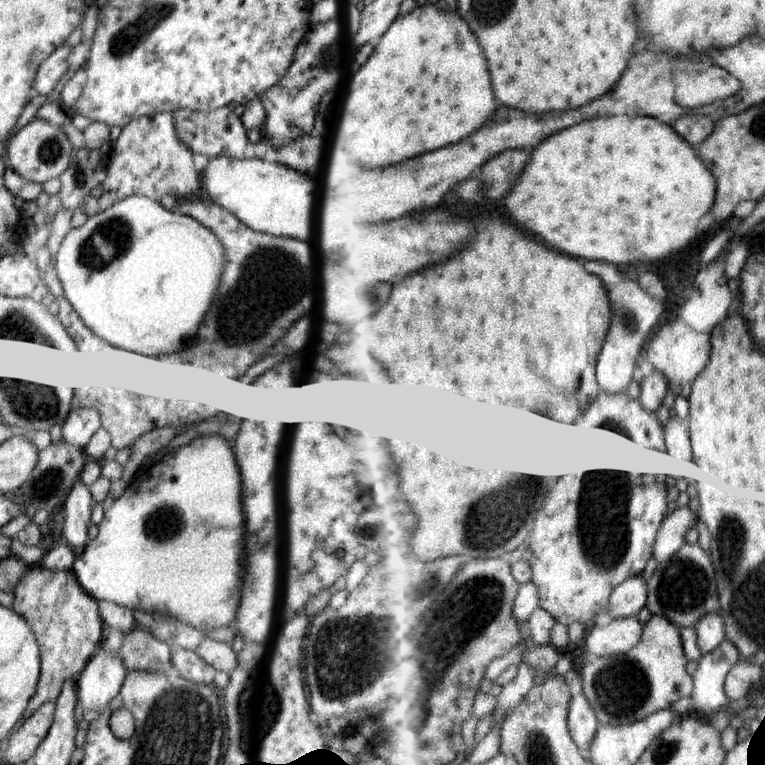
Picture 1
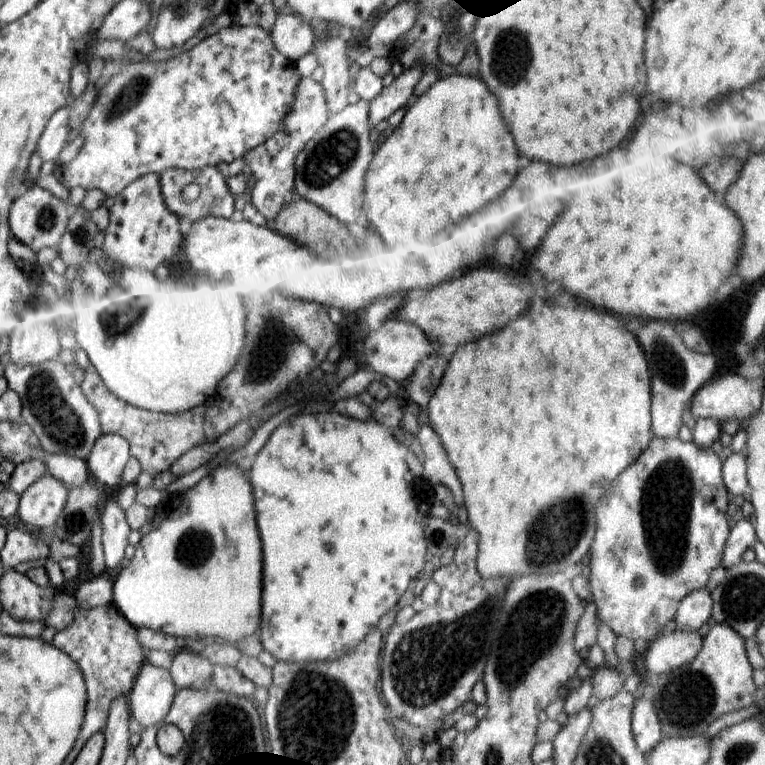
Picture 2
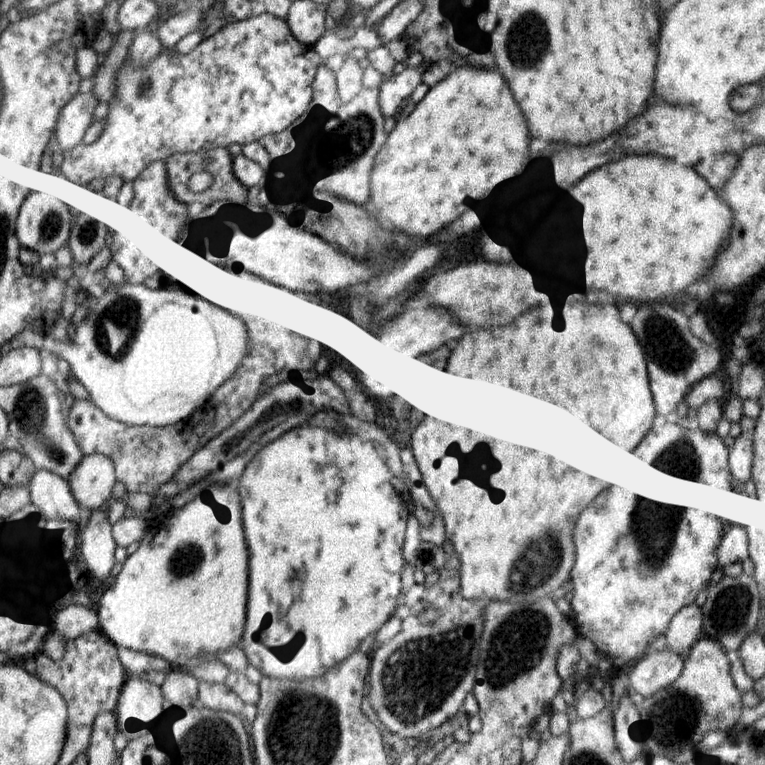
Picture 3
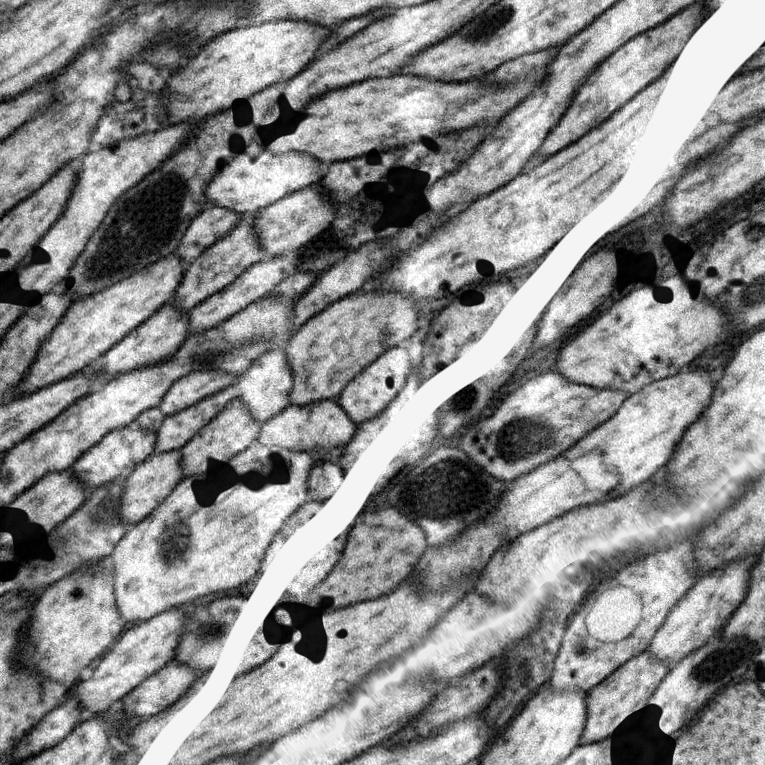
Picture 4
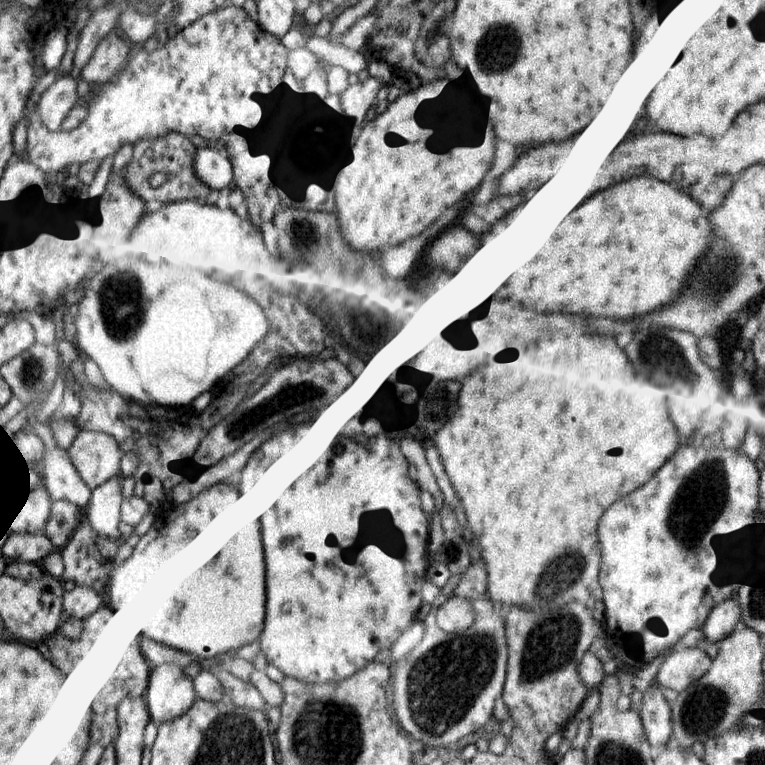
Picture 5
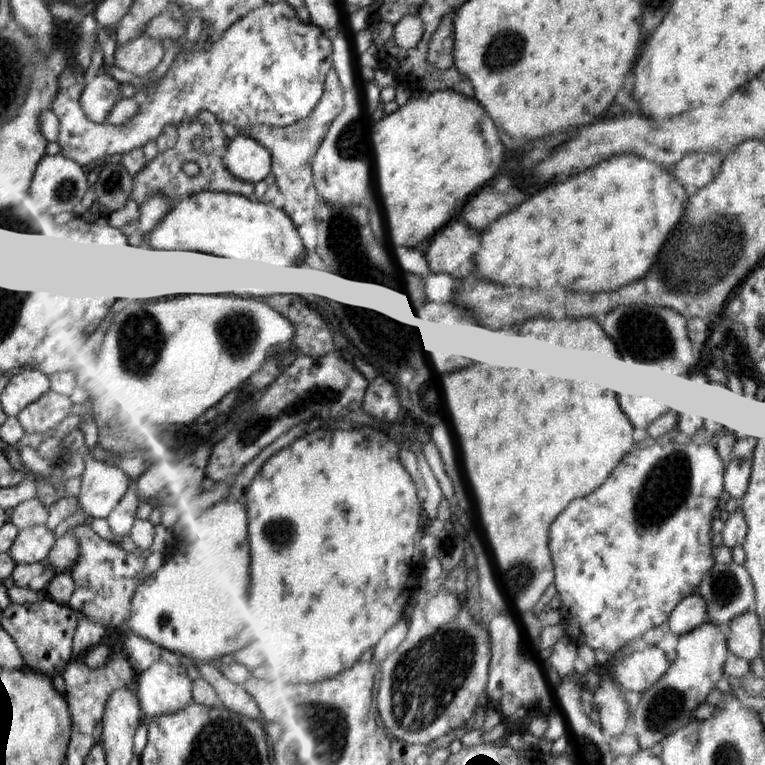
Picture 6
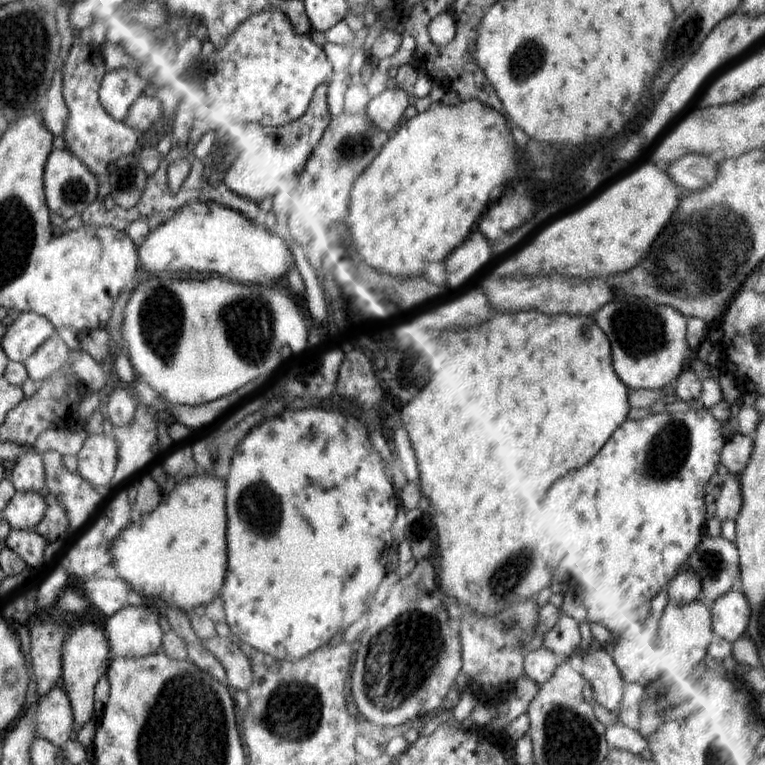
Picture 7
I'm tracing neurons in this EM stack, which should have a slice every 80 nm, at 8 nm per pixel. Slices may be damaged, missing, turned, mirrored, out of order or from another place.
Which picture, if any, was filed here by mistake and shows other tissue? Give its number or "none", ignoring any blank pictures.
4

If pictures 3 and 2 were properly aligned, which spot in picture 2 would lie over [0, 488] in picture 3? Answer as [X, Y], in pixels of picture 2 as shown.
[16, 468]

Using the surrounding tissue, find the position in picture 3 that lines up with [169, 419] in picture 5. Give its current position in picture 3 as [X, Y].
[167, 437]

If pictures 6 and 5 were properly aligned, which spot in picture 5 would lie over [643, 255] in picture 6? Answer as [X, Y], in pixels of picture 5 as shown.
[658, 277]

